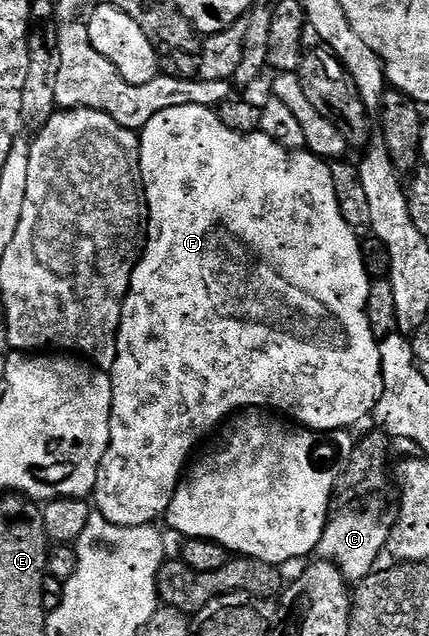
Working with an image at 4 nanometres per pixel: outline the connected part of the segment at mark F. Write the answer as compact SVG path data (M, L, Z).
M173 106L169 110L161 110L161 114L153 114L149 122L138 133L139 153L141 154L141 178L143 179L143 199L145 201L145 247L142 249L139 262L136 264L131 275L131 285L127 291L127 297L123 303L123 313L119 323L119 337L117 338L117 358L115 365L109 369L111 385L113 386L113 402L111 403L111 437L107 453L103 459L103 464L99 467L99 477L95 483L93 493L93 504L97 511L107 519L110 524L125 526L126 528L136 528L142 524L154 525L155 519L162 517L167 511L169 502L173 498L175 488L178 486L189 461L192 459L191 451L198 446L199 440L203 440L230 412L235 412L238 408L255 408L251 410L263 410L259 408L276 408L276 413L290 418L296 425L309 428L324 434L334 434L340 430L354 429L354 424L358 420L363 420L372 415L375 410L375 403L379 400L379 395L383 389L383 371L381 370L381 354L379 353L379 341L375 339L373 330L369 326L367 317L367 299L369 298L369 286L372 277L367 276L367 264L363 261L363 252L359 249L361 240L355 236L353 230L349 228L349 223L342 217L341 207L338 205L337 191L334 190L333 174L331 164L321 156L314 156L306 150L291 152L288 148L282 148L273 138L269 138L264 132L250 132L249 134L237 134L221 122L218 111L215 108L205 106Z

